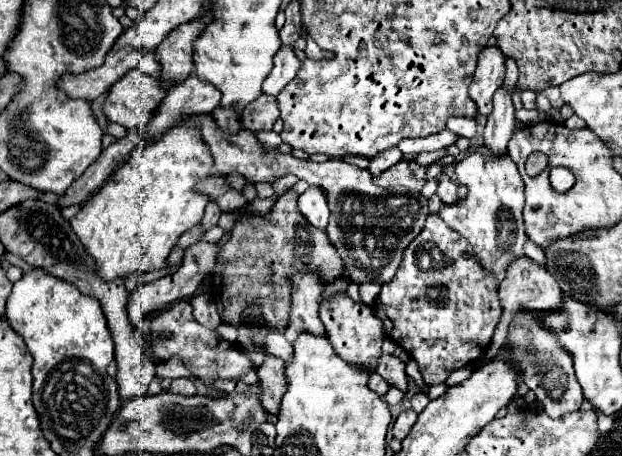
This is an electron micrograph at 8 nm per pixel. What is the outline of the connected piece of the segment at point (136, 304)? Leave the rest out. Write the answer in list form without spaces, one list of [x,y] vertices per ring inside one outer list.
[[[199,241],[199,243],[189,245],[189,247],[185,249],[183,263],[181,263],[181,267],[179,267],[175,273],[165,275],[165,277],[161,277],[161,279],[157,279],[157,281],[145,283],[145,285],[137,287],[137,289],[129,295],[129,305],[127,305],[129,321],[137,327],[137,325],[141,325],[147,317],[151,317],[151,313],[163,311],[167,305],[175,303],[177,299],[181,301],[181,299],[191,297],[191,295],[197,291],[197,287],[199,287],[199,283],[203,281],[203,277],[205,277],[207,273],[211,273],[213,265],[215,265],[215,259],[217,259],[217,245],[215,245],[215,243],[201,243],[201,241]]]

